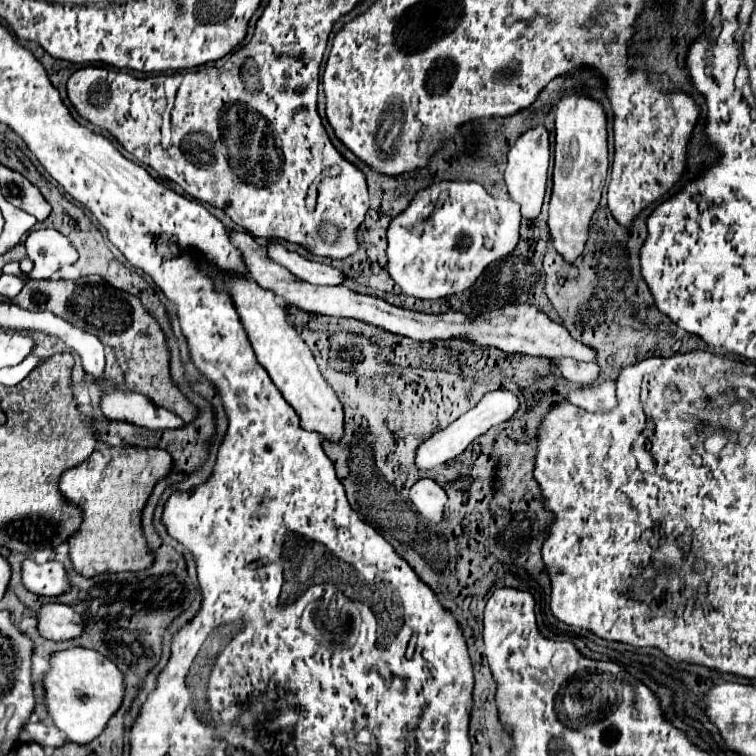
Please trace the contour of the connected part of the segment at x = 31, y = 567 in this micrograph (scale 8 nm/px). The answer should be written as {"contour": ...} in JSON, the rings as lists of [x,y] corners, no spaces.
{"contour":[[[25,559],[21,565],[21,581],[29,591],[41,597],[55,597],[69,589],[65,567],[57,561],[39,565],[31,559]]]}

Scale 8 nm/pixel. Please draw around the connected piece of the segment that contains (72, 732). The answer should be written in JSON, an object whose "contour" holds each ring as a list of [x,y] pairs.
{"contour":[[[71,647],[51,653],[49,671],[43,677],[43,703],[57,729],[61,729],[69,741],[89,743],[95,739],[109,717],[117,711],[123,699],[123,675],[119,669],[97,651],[85,647]]]}

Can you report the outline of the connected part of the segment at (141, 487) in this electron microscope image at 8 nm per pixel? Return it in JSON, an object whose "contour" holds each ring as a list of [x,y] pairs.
{"contour":[[[101,447],[95,449],[83,463],[67,469],[59,479],[59,491],[63,493],[69,505],[75,505],[83,513],[79,529],[67,539],[69,557],[73,569],[83,577],[93,577],[99,573],[117,573],[117,571],[141,571],[151,565],[151,557],[141,533],[141,511],[145,501],[151,495],[153,485],[165,477],[171,469],[171,455],[157,447]]]}

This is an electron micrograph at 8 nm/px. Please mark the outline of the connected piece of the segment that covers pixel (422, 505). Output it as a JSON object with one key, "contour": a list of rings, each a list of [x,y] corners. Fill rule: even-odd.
{"contour":[[[429,477],[419,479],[411,487],[409,497],[411,497],[417,513],[421,513],[427,521],[431,521],[435,525],[443,523],[443,519],[445,519],[445,505],[447,505],[449,497],[447,497],[445,489],[437,481],[433,481]],[[417,487],[423,487],[423,489],[417,491]]]}

